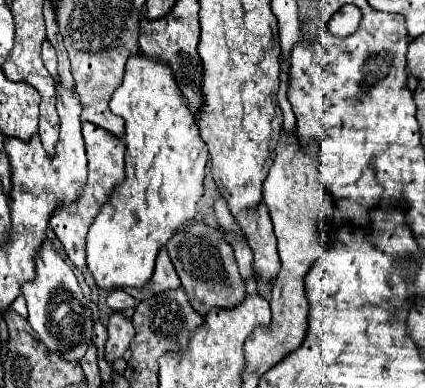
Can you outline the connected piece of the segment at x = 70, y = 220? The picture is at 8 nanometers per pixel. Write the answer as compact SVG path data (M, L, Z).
M83 123L81 125L81 131L83 131L85 149L87 149L87 163L89 163L87 165L89 167L89 177L87 177L85 189L83 189L83 193L73 203L59 205L55 209L55 213L51 215L51 219L49 219L49 225L53 227L55 235L63 243L65 251L67 251L67 257L83 273L87 273L87 263L85 263L85 239L87 239L87 231L89 231L93 219L97 217L101 205L107 201L109 191L117 183L121 183L121 179L125 175L125 163L123 163L123 157L125 157L125 141L121 137L115 137L113 133L109 133L109 131L93 125L93 123Z

